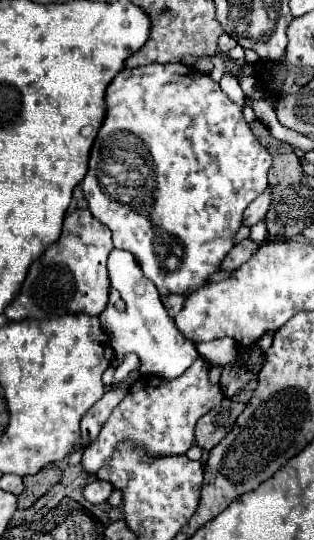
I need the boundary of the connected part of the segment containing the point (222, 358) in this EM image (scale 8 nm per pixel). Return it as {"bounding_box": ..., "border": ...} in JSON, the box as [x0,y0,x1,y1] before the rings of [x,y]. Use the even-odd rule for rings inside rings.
{"bounding_box":[199,339,239,367],"border":[[[215,339],[215,341],[207,341],[207,343],[199,343],[199,355],[205,359],[205,363],[209,363],[211,367],[225,367],[227,363],[235,361],[239,345],[229,339]]]}

